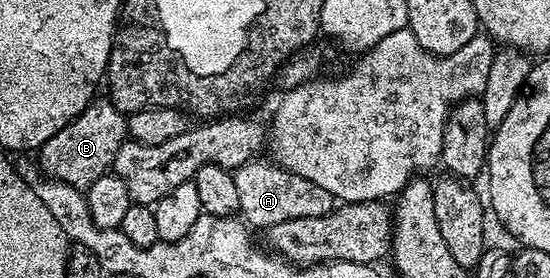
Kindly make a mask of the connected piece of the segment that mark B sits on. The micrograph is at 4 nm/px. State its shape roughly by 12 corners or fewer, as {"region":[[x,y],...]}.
{"region":[[95,97],[37,151],[41,173],[86,191],[113,167],[127,115]]}

